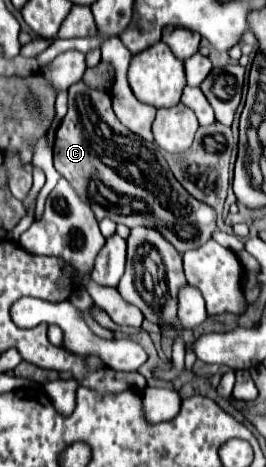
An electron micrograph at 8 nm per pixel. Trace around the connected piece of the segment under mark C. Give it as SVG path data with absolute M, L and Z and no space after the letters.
M82 81L72 85L68 89L68 113L62 119L58 131L56 131L56 143L54 143L54 167L62 177L68 179L68 183L76 189L78 197L86 201L94 215L100 219L110 217L116 223L124 223L128 227L144 225L158 229L180 253L186 253L190 249L200 247L204 241L208 241L216 229L216 211L208 207L206 203L200 203L188 191L176 181L172 175L166 159L162 157L156 143L148 143L128 131L114 115L110 95L106 91L96 91L86 87Z

